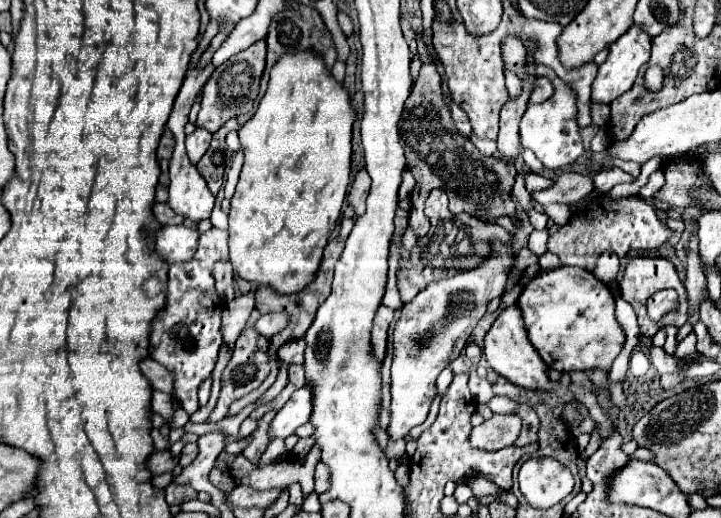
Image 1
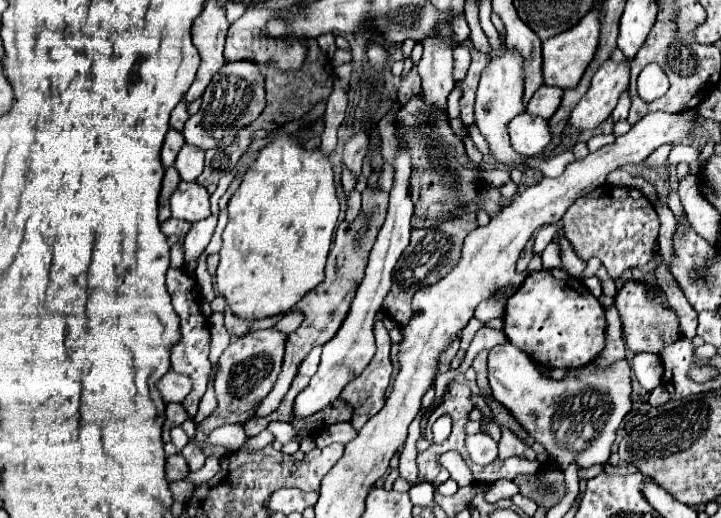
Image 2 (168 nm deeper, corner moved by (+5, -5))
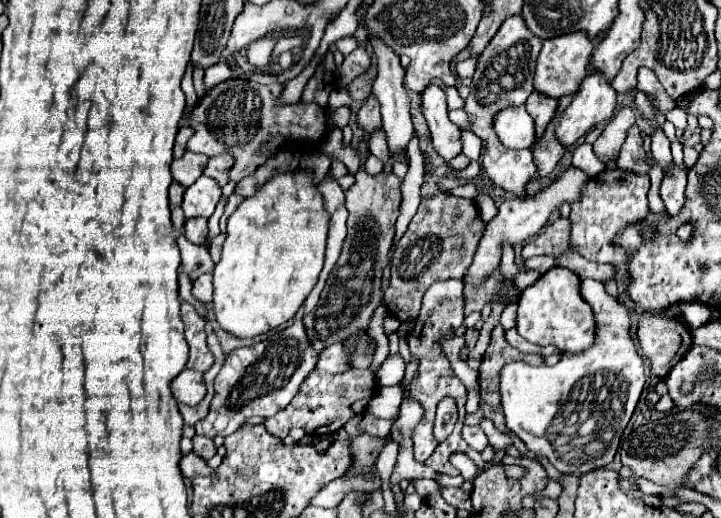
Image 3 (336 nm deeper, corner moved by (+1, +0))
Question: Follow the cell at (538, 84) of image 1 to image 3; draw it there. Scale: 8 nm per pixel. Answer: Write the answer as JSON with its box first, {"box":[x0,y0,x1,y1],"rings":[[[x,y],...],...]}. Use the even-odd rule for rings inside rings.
{"box":[525,91,557,139],"rings":[[[533,91],[525,103],[527,111],[535,119],[535,129],[537,129],[537,139],[543,135],[547,123],[553,119],[555,109],[557,109],[557,99],[549,99],[547,95],[541,95],[539,91]]]}

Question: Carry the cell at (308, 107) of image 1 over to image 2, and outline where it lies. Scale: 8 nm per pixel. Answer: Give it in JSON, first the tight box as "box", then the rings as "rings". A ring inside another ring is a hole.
{"box":[217,130,339,320],"rings":[[[275,130],[277,138],[259,150],[257,160],[243,174],[239,190],[229,200],[229,222],[223,232],[221,260],[217,266],[217,290],[225,296],[227,308],[243,320],[263,320],[287,314],[309,290],[323,280],[333,230],[339,216],[333,168],[321,150],[307,152],[295,138]]]}

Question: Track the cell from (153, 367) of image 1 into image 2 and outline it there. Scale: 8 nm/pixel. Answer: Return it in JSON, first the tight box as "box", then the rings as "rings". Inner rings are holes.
{"box":[157,370,193,404],"rings":[[[173,370],[167,372],[163,376],[163,380],[157,382],[157,388],[159,388],[163,400],[165,402],[177,402],[177,404],[181,404],[187,398],[187,394],[191,392],[191,386],[193,386],[191,378],[181,376],[181,374],[173,372]]]}

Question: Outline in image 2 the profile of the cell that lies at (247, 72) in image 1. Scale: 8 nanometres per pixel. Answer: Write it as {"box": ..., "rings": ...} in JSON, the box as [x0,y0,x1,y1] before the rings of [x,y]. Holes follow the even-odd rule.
{"box":[183,62,265,150],"rings":[[[249,62],[225,64],[221,72],[213,76],[201,98],[203,104],[199,112],[193,114],[183,128],[187,144],[193,144],[201,150],[211,150],[223,146],[223,142],[233,142],[237,138],[237,132],[257,120],[265,108],[265,80],[261,68]]]}

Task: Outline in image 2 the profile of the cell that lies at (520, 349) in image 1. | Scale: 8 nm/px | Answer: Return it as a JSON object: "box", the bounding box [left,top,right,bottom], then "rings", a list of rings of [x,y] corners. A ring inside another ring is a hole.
{"box":[489,342,633,470],"rings":[[[505,342],[489,352],[489,384],[493,388],[493,398],[511,412],[533,440],[545,446],[559,470],[565,470],[573,462],[579,468],[605,464],[611,456],[615,432],[625,414],[633,408],[629,360],[613,362],[609,368],[599,368],[591,362],[569,370],[563,380],[549,380],[525,352]],[[581,440],[585,444],[583,450],[577,452]]]}

